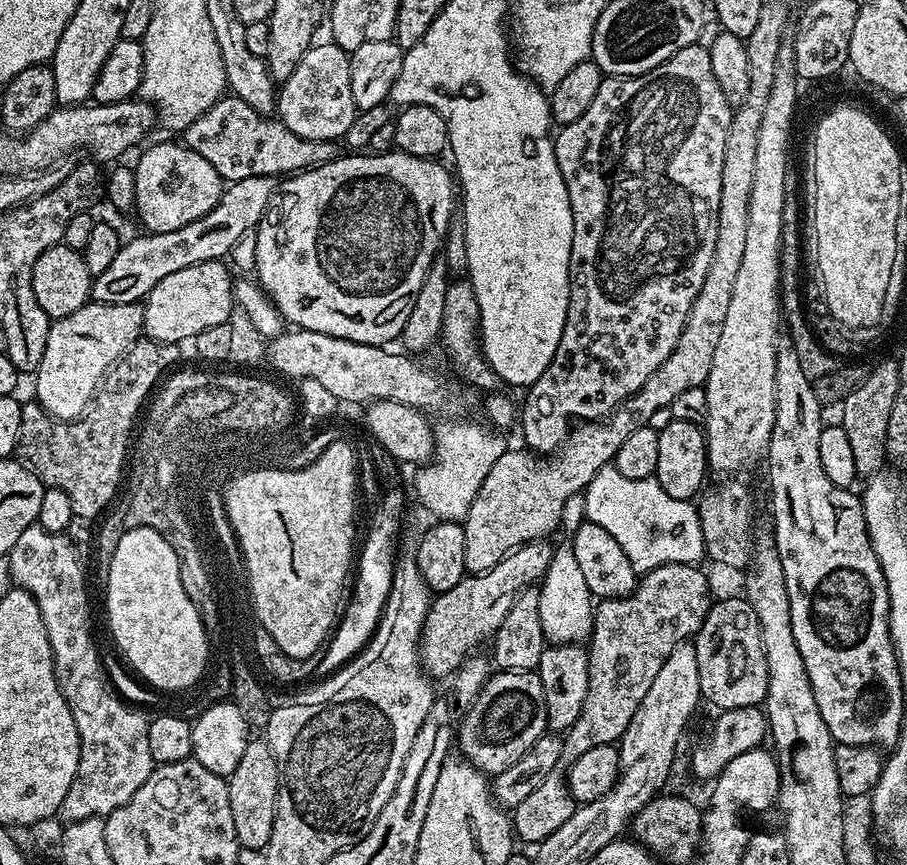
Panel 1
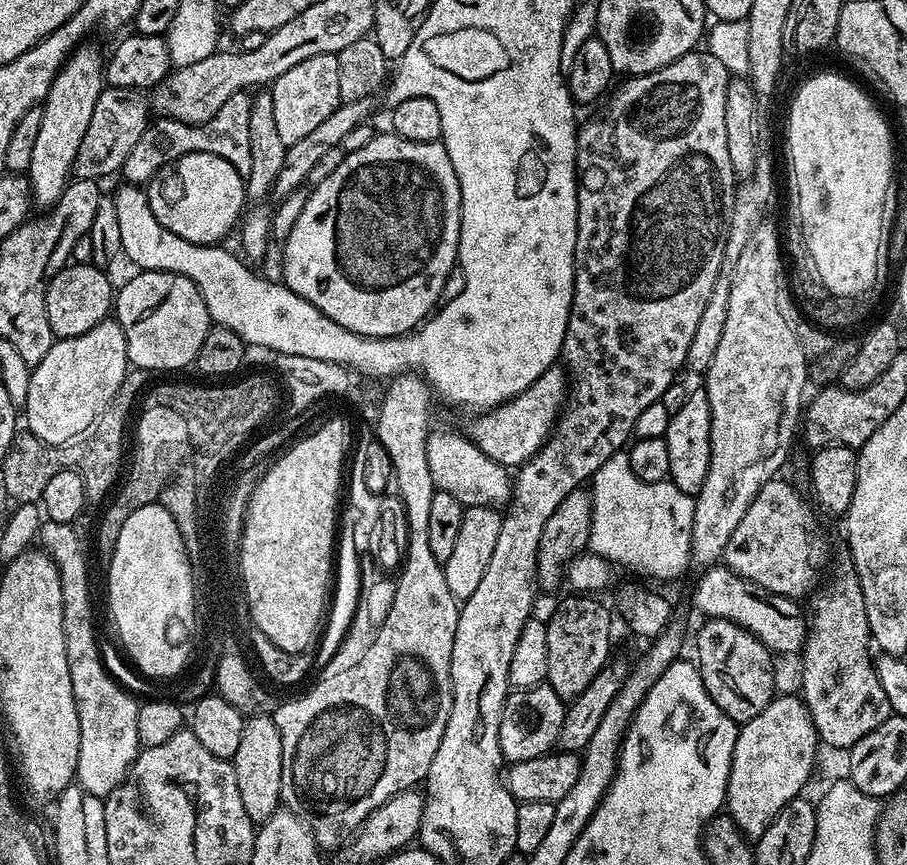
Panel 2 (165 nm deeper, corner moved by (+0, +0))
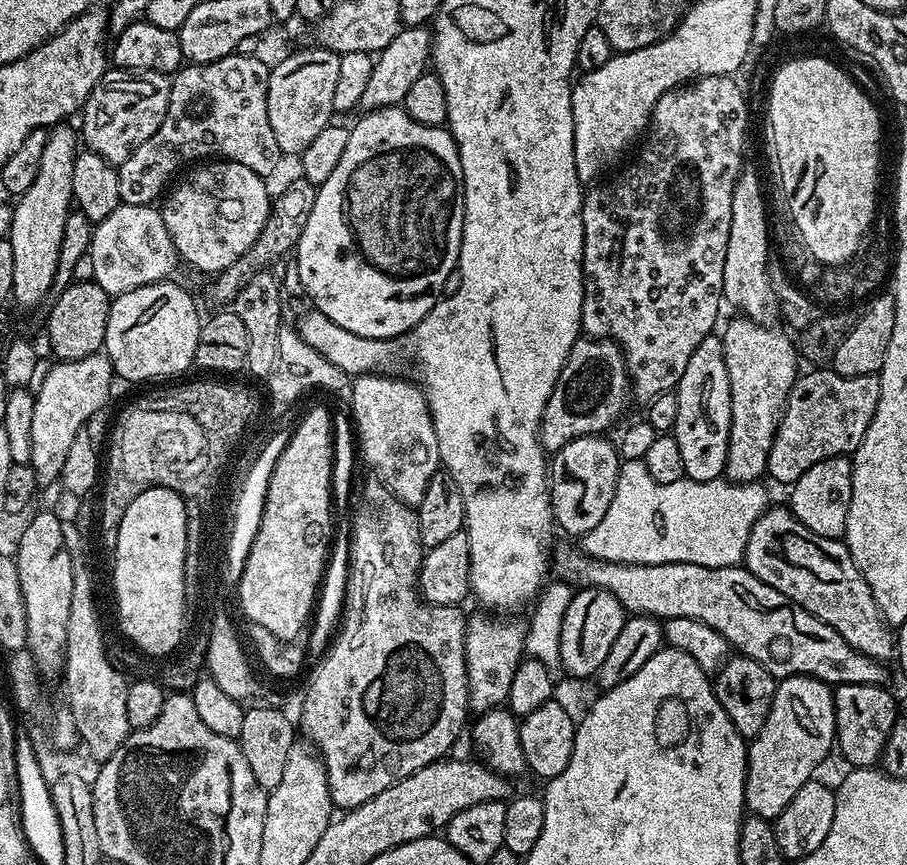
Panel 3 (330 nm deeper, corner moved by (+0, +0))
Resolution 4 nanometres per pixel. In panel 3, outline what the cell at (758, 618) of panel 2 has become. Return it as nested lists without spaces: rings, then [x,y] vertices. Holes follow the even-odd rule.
[[[564,544],[560,549],[557,547],[550,556],[550,568],[553,573],[557,572],[559,579],[569,586],[579,586],[580,588],[605,588],[610,590],[610,594],[614,594],[618,598],[618,602],[622,602],[625,613],[633,616],[654,616],[661,621],[670,618],[694,618],[698,622],[706,622],[706,626],[714,626],[714,630],[718,630],[718,634],[722,634],[722,638],[726,638],[726,642],[741,656],[749,656],[754,662],[762,665],[771,676],[783,678],[785,676],[813,676],[816,680],[821,680],[826,685],[835,686],[838,684],[878,684],[887,685],[888,672],[881,661],[870,658],[866,654],[862,654],[858,650],[854,650],[854,646],[850,646],[850,642],[846,642],[846,638],[842,638],[842,634],[838,634],[838,630],[834,630],[834,626],[826,626],[826,622],[819,620],[814,614],[810,614],[802,606],[798,606],[790,598],[786,598],[786,594],[782,594],[778,590],[774,590],[774,586],[770,586],[766,582],[762,582],[752,572],[743,566],[734,568],[711,568],[710,566],[694,566],[693,564],[615,564],[614,562],[606,562],[605,560],[595,560],[593,556],[584,555],[579,547],[571,548],[570,545]]]

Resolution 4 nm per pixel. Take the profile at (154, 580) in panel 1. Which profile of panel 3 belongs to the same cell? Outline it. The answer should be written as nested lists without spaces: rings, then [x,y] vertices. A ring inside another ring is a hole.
[[[169,488],[144,489],[122,514],[112,560],[116,560],[112,564],[116,612],[120,615],[121,630],[148,656],[167,657],[175,653],[186,636],[184,563],[187,560],[187,532],[185,498]]]

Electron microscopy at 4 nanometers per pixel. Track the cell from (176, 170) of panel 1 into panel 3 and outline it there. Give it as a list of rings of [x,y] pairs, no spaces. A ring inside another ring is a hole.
[[[227,158],[201,163],[192,170],[193,172],[176,189],[173,187],[167,193],[168,201],[162,204],[166,230],[170,230],[170,238],[176,247],[177,257],[183,263],[185,260],[190,267],[197,268],[200,272],[221,274],[228,266],[238,261],[242,254],[246,254],[262,234],[270,211],[268,188],[264,185],[267,183],[265,177],[254,174],[254,170],[250,170],[250,166],[242,166],[238,161]]]

